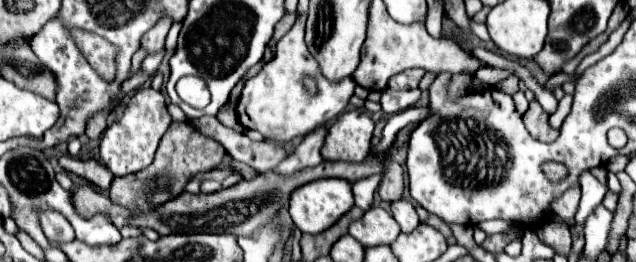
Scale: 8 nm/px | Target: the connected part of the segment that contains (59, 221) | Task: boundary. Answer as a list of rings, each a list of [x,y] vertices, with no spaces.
[[[42,210],[42,212],[38,212],[38,220],[40,220],[40,226],[42,226],[46,238],[52,244],[62,244],[62,242],[74,240],[72,226],[68,224],[68,220],[60,212],[56,212],[56,210]]]

